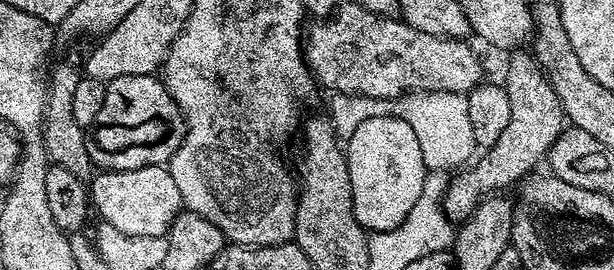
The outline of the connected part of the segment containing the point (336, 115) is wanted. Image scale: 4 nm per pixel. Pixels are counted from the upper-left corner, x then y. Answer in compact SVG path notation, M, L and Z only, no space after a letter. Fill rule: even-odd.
M449 91L408 92L394 100L373 99L370 96L353 96L345 93L334 93L329 110L334 128L338 133L346 133L360 119L369 116L395 116L405 121L415 132L419 148L423 153L426 169L430 171L449 172L466 165L474 157L477 147L471 120L468 117L468 97L464 93ZM474 152L474 154L473 154ZM467 161L467 162L466 162Z

